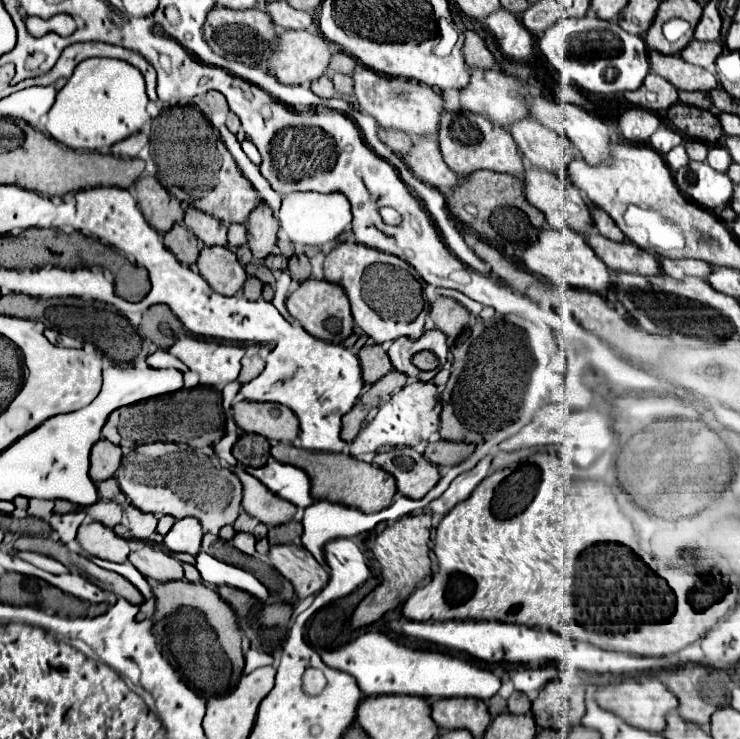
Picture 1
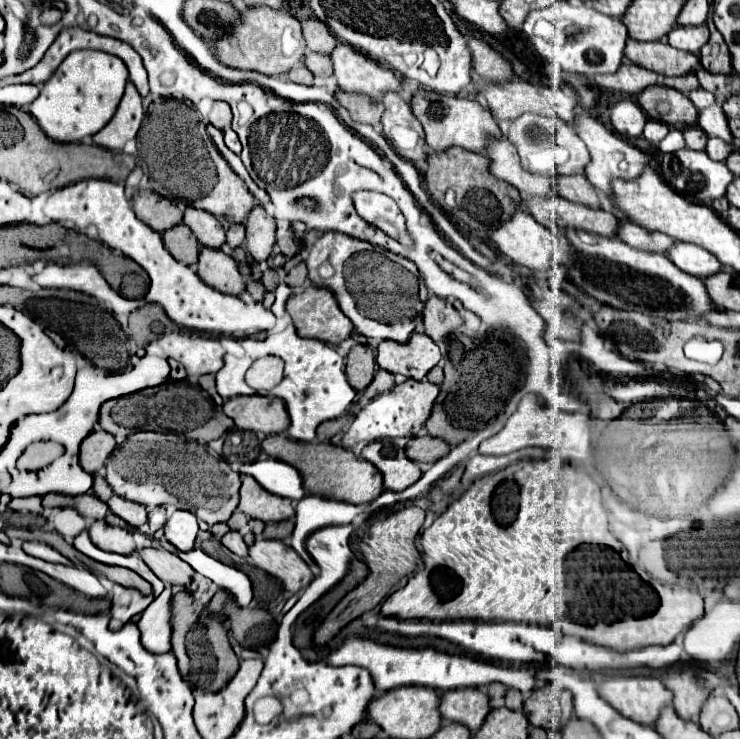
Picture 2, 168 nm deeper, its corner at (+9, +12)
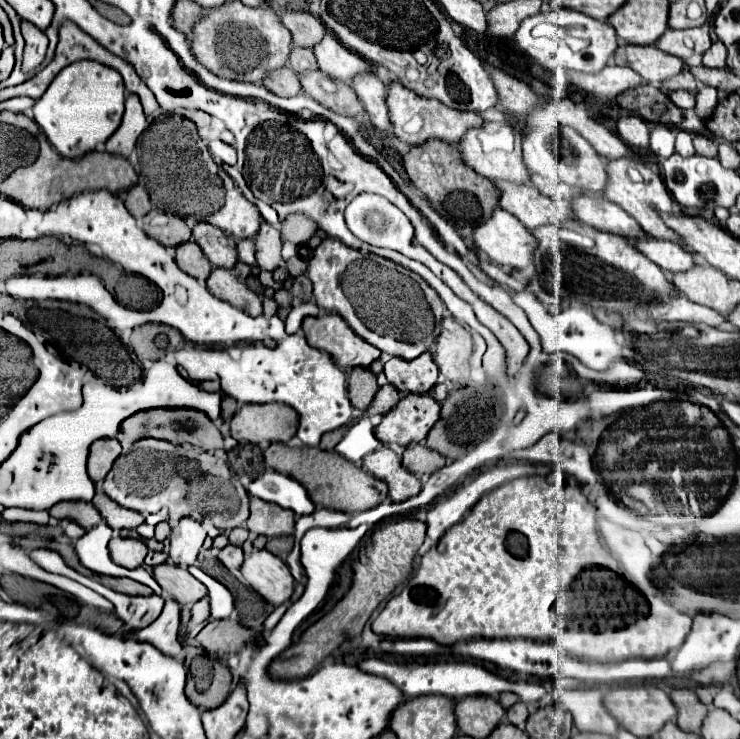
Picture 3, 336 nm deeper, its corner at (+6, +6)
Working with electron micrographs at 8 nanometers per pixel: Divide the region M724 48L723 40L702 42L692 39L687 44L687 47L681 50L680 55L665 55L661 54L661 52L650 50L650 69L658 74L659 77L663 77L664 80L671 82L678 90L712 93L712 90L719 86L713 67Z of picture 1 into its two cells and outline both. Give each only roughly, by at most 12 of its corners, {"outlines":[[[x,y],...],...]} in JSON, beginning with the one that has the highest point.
{"outlines":[[[692,39],[680,55],[689,64],[713,71],[723,40]],[[649,51],[650,69],[678,90],[712,93],[715,72]]]}

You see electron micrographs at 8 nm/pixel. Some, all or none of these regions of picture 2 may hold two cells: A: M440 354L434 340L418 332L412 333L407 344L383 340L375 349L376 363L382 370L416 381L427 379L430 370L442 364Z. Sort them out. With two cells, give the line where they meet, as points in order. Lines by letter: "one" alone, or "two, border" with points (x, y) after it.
A: one

